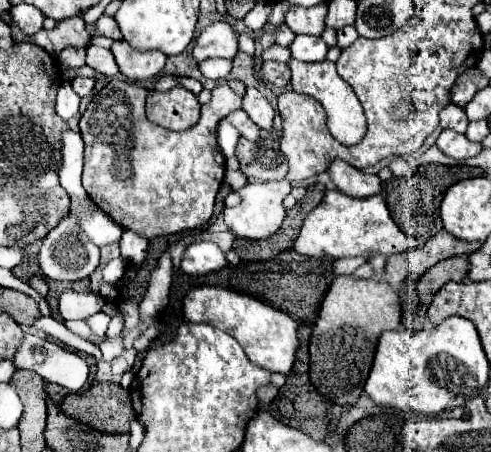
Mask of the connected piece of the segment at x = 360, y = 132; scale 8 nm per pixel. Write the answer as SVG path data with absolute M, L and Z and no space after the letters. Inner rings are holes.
M290 59L288 67L292 71L292 89L296 93L304 93L314 97L326 111L326 125L332 137L342 145L356 145L366 135L366 117L362 111L362 105L358 97L354 95L352 87L336 73L336 65L332 61L320 61L320 63L304 63Z

